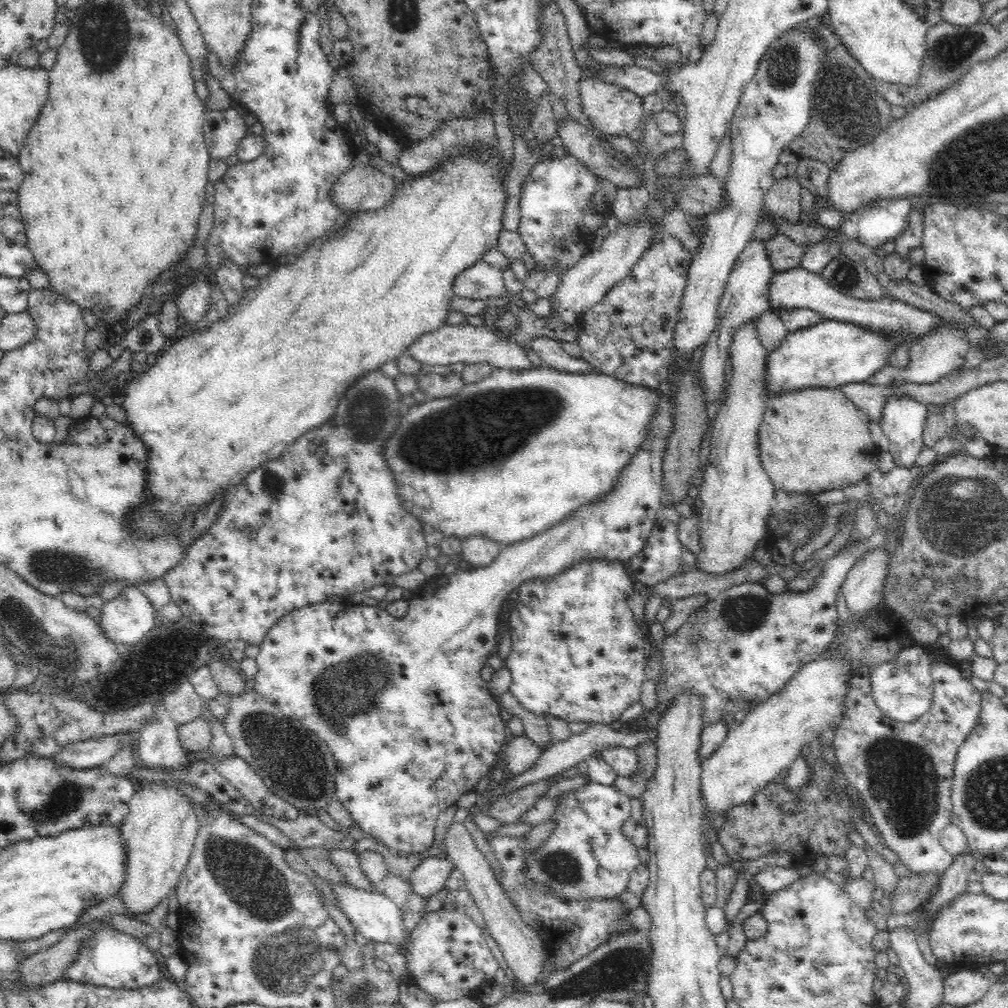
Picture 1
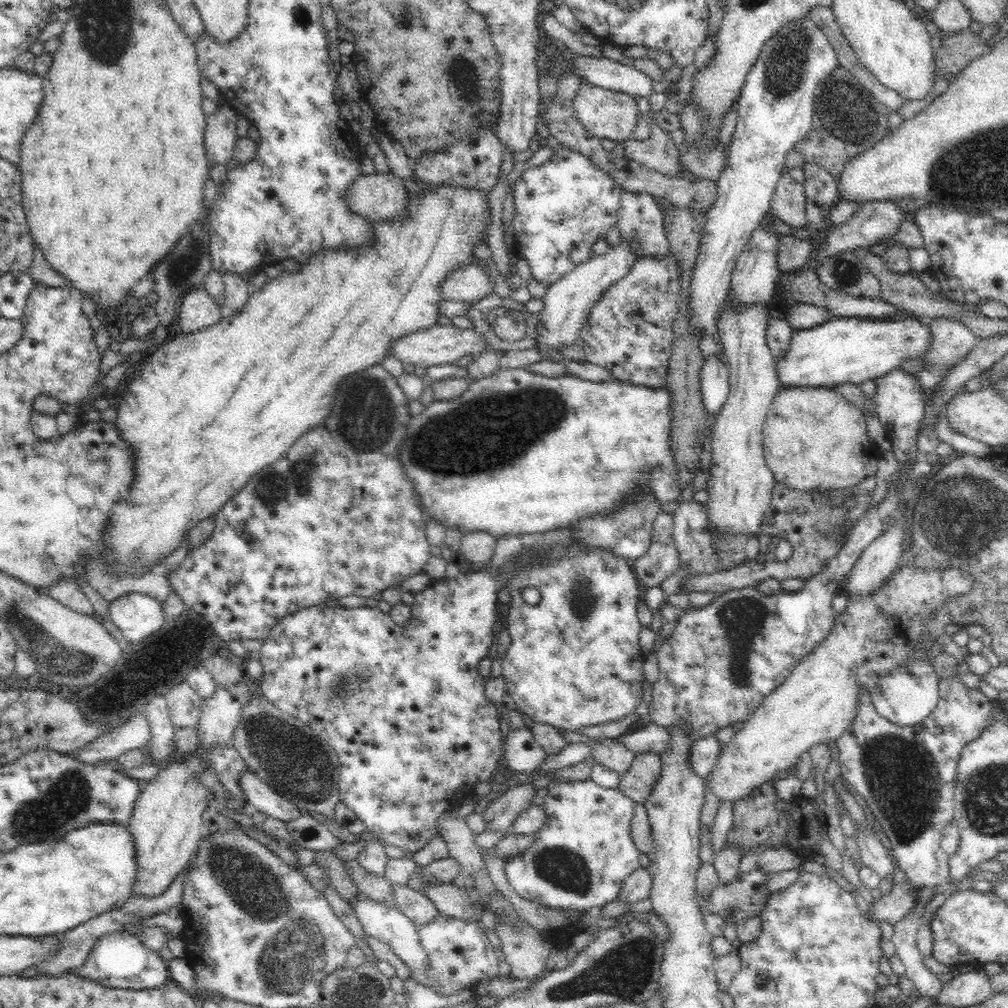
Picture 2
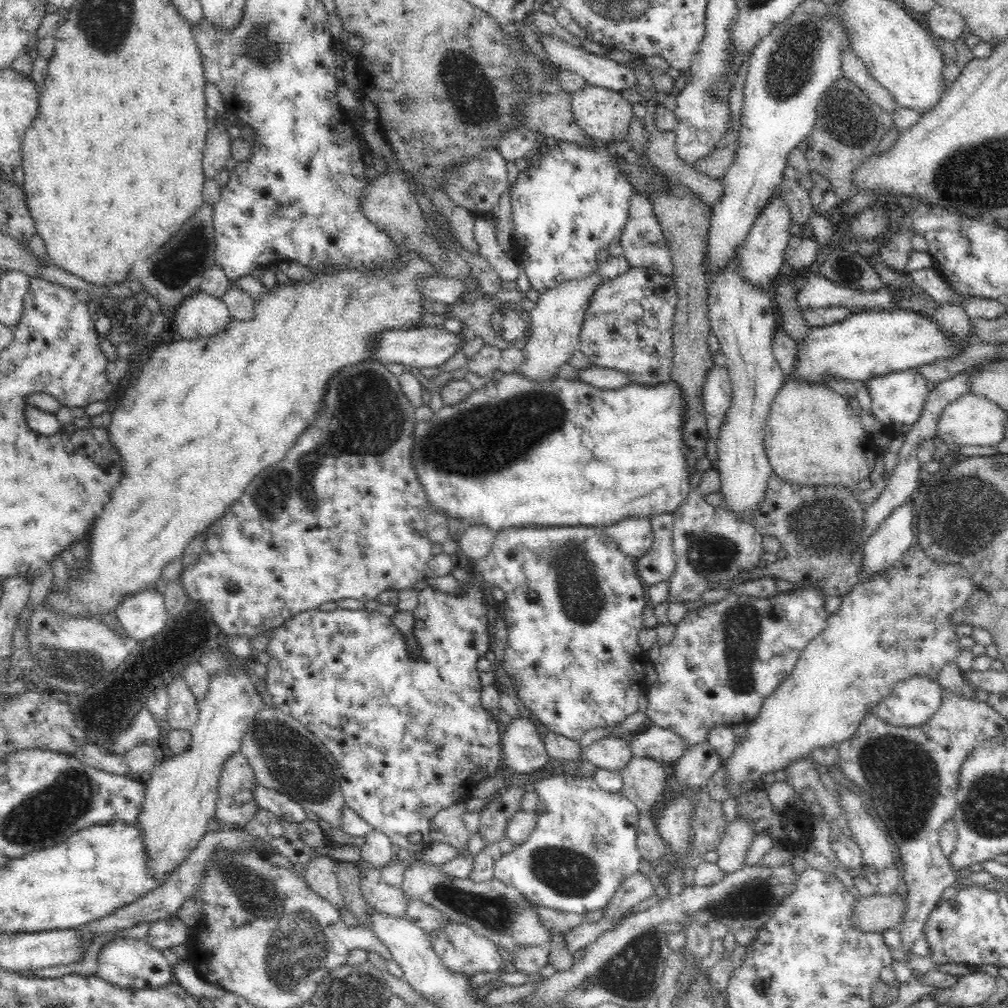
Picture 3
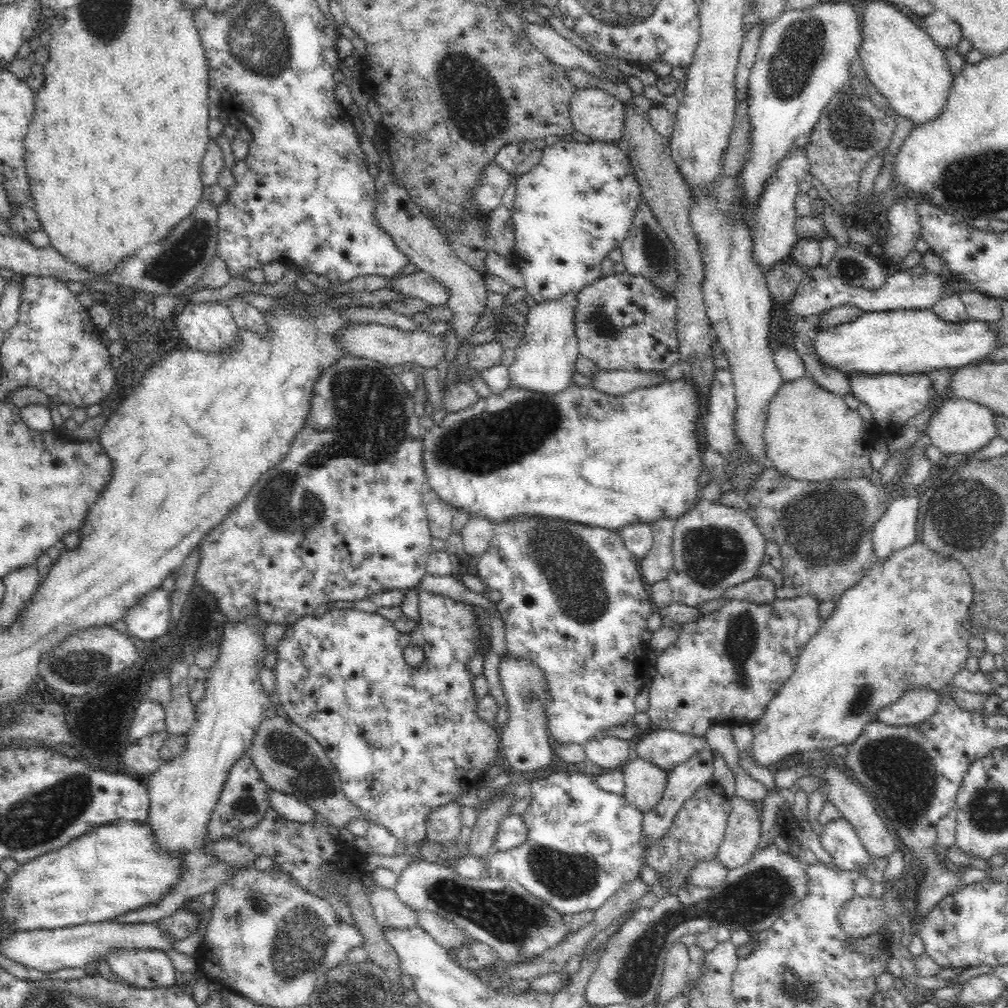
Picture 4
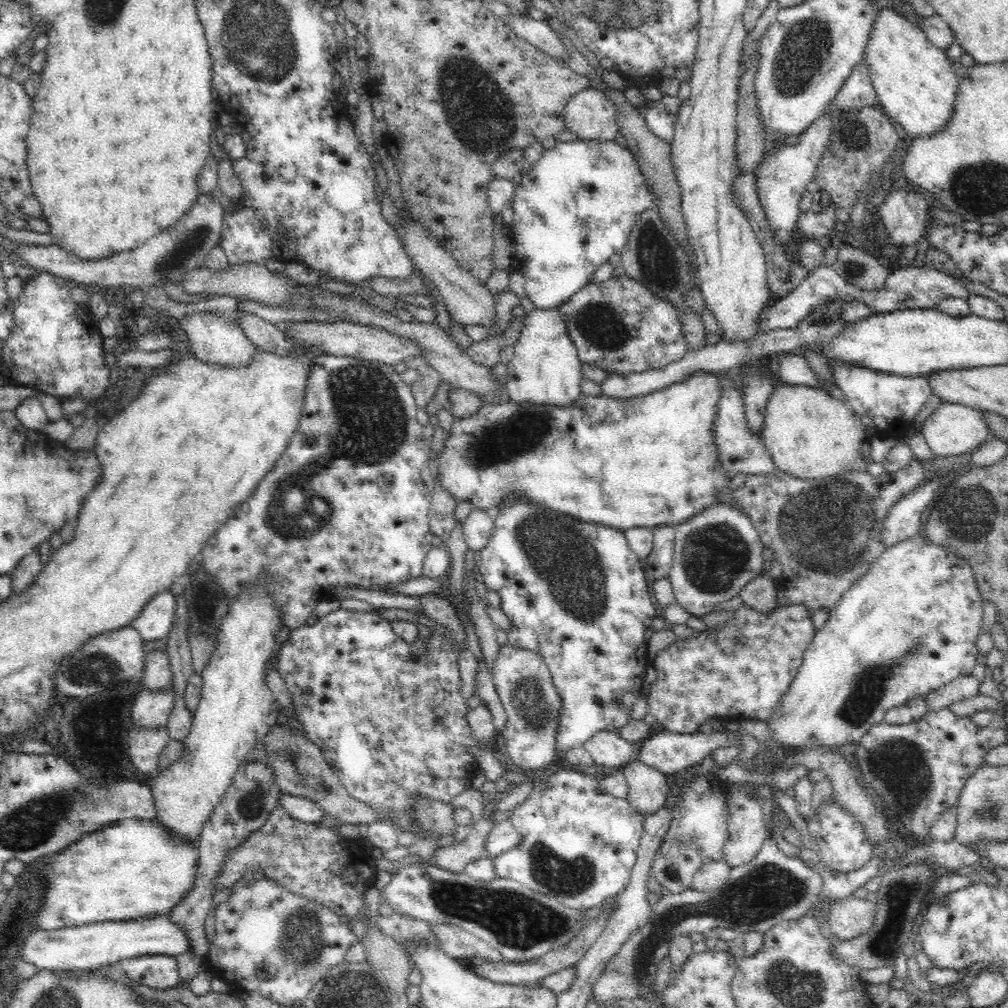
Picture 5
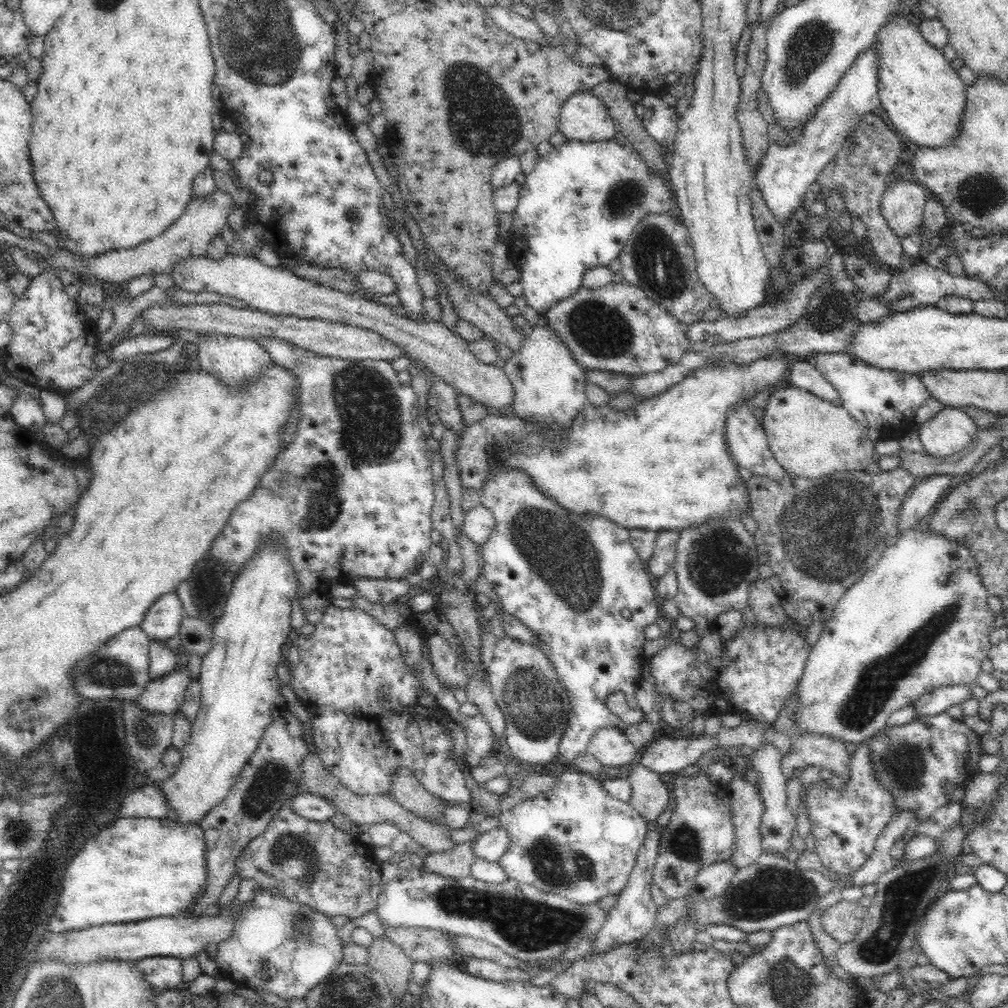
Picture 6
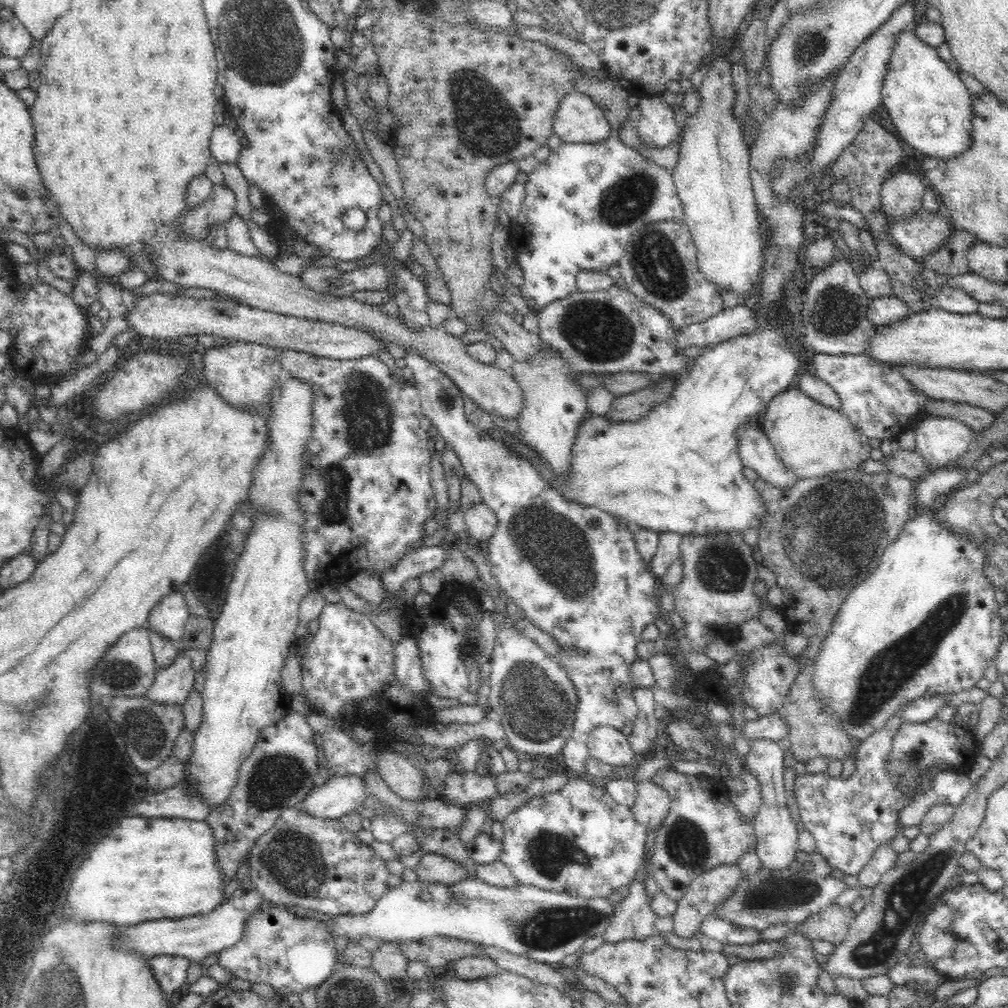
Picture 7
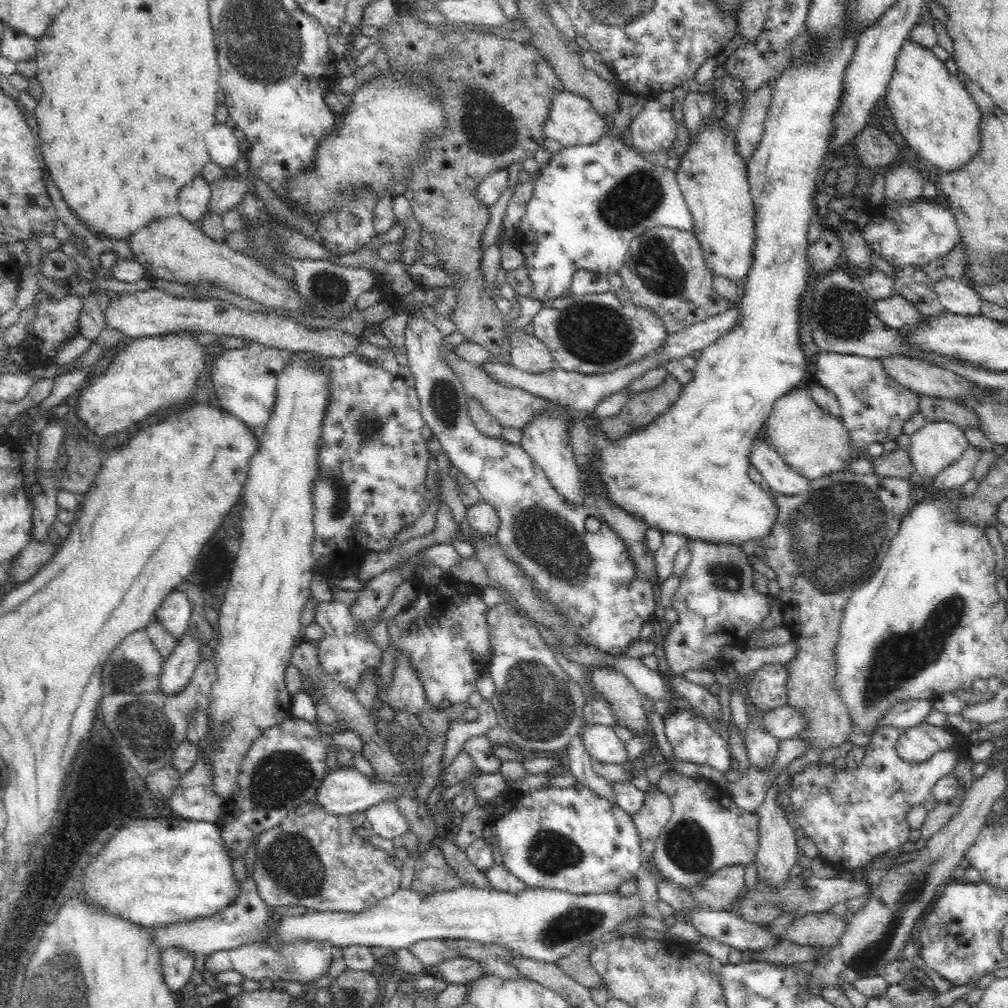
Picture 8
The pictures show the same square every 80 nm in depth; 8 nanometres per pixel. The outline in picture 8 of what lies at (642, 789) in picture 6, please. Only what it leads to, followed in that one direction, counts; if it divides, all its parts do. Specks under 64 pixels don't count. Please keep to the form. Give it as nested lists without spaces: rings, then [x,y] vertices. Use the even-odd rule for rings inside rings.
[[[646,792],[642,808],[632,816],[640,840],[653,841],[658,838],[672,811],[671,800],[666,793]]]

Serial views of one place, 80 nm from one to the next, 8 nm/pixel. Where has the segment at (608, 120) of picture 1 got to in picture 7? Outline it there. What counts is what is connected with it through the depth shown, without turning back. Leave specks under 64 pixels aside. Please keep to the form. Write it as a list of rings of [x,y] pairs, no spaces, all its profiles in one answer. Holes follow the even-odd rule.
[[[570,92],[559,103],[552,131],[566,143],[590,143],[609,138],[611,125],[592,99]]]

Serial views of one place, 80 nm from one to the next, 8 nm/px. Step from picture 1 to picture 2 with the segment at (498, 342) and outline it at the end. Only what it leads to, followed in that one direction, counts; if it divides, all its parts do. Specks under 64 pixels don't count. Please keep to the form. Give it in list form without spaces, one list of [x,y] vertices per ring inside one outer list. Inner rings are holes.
[[[434,325],[430,328],[416,330],[412,334],[400,336],[400,338],[392,338],[388,355],[394,356],[404,365],[410,364],[412,367],[427,368],[429,366],[438,366],[442,364],[451,364],[457,362],[463,354],[478,355],[483,349],[486,349],[486,342],[480,333],[474,331],[471,327],[468,329],[460,329],[454,325]]]

